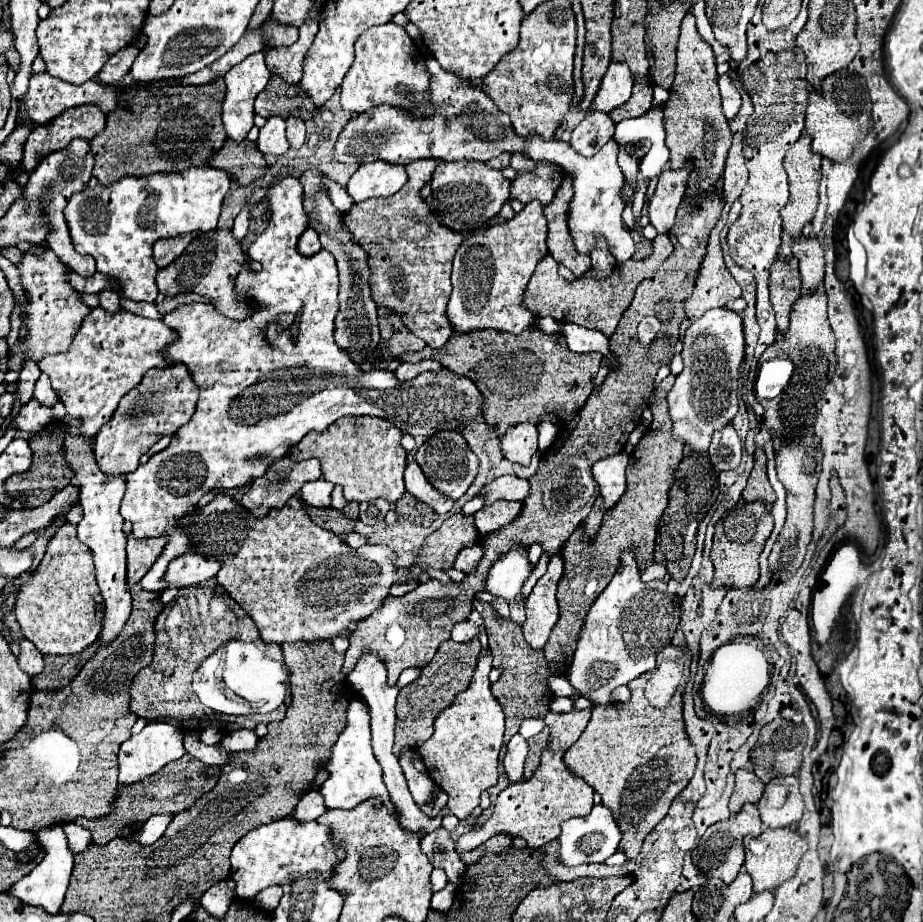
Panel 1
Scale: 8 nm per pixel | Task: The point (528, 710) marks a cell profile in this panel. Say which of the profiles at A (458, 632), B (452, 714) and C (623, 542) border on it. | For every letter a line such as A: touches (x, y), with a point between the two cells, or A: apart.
A: touches (488, 637)
B: touches (501, 708)
C: touches (549, 661)

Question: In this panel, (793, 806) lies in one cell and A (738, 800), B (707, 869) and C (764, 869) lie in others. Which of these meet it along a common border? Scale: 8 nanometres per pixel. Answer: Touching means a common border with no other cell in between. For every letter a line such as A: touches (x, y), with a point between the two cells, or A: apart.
A: touches (761, 795)
B: touches (759, 817)
C: touches (779, 827)

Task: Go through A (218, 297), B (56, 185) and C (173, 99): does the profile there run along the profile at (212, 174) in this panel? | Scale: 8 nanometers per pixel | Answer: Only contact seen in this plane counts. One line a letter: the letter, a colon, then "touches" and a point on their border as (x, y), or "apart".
A: touches (155, 282)
B: touches (70, 234)
C: touches (153, 173)

